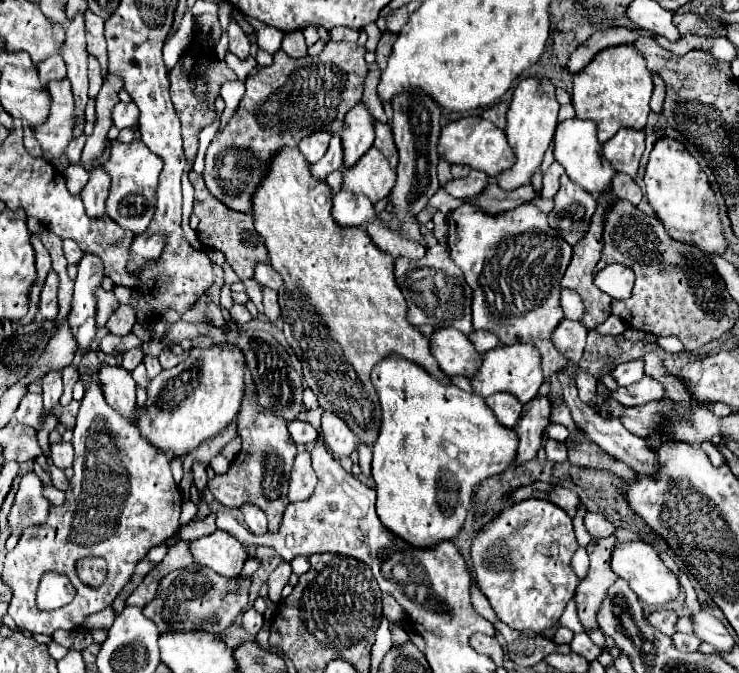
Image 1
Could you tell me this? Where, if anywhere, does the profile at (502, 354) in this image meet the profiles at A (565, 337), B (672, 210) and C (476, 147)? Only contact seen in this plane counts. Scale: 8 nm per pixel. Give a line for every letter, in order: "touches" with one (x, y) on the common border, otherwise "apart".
A: apart
B: apart
C: apart

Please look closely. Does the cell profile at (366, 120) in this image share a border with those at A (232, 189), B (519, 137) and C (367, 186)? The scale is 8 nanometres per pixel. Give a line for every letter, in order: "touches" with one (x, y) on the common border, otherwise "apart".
A: touches (346, 114)
B: apart
C: touches (359, 157)

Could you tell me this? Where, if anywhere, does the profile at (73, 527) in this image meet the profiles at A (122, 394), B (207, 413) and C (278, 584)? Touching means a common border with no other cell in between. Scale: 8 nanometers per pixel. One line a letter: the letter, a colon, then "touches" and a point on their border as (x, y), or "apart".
A: touches (108, 402)
B: touches (148, 441)
C: apart

